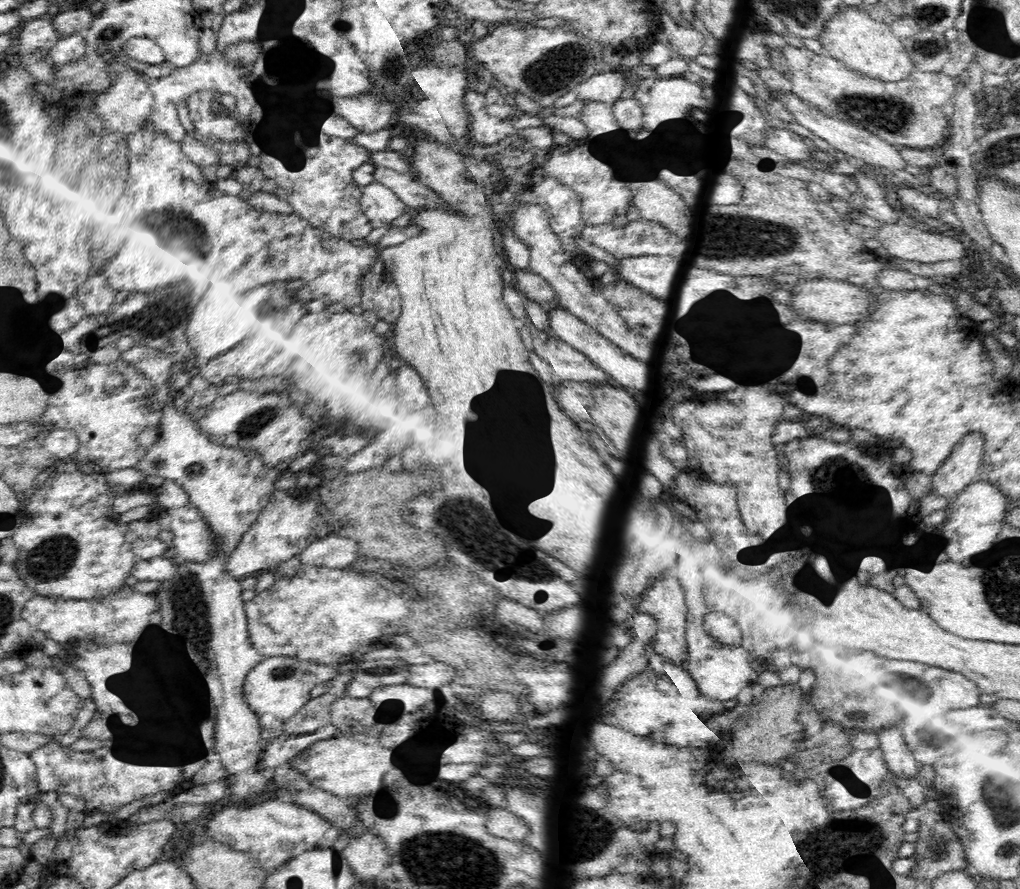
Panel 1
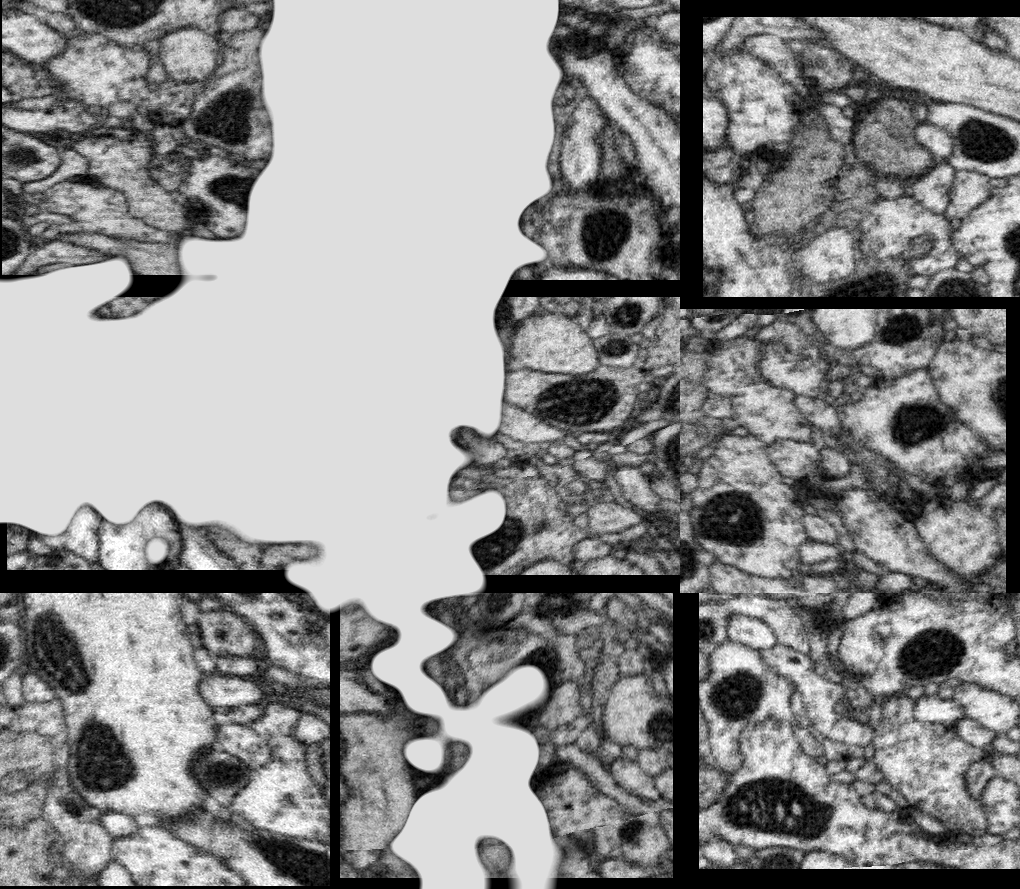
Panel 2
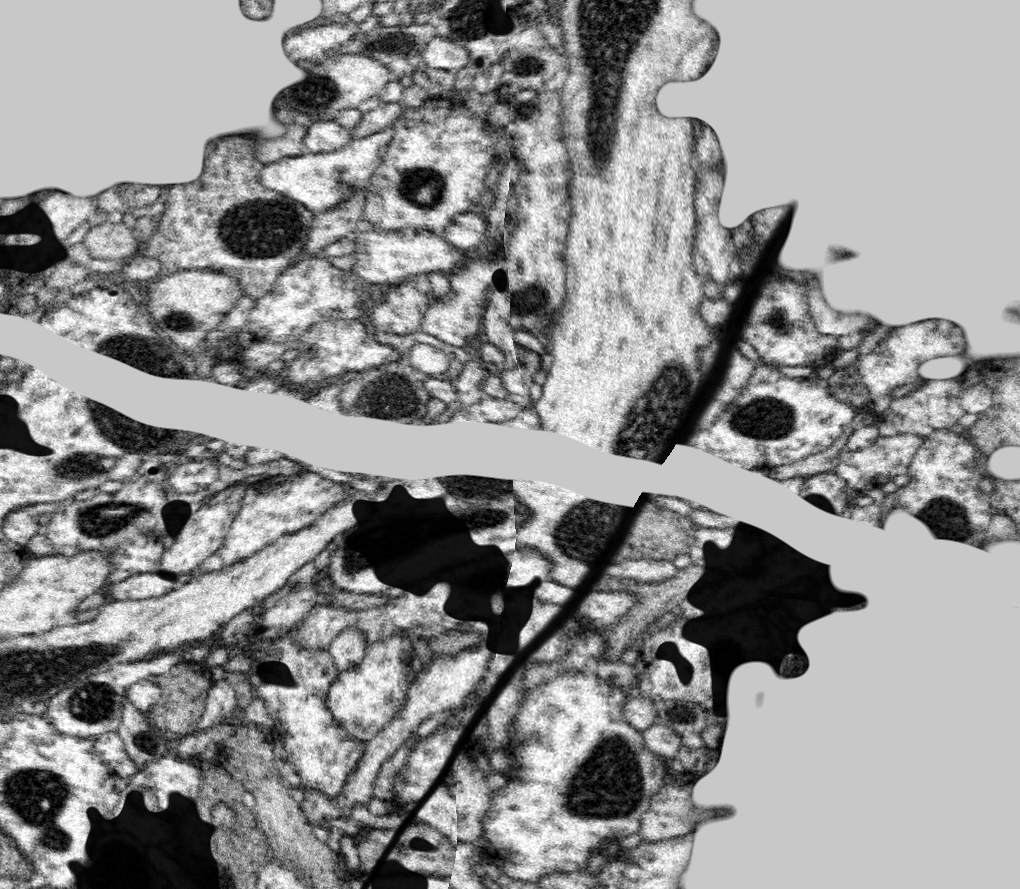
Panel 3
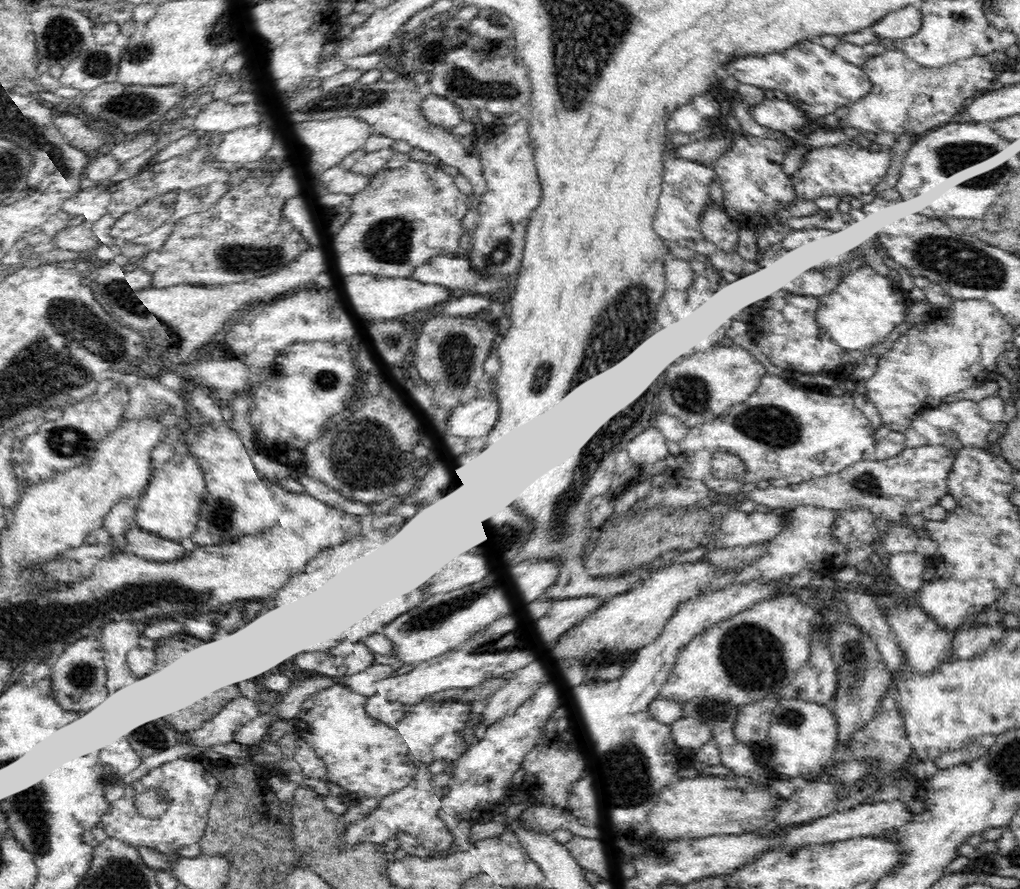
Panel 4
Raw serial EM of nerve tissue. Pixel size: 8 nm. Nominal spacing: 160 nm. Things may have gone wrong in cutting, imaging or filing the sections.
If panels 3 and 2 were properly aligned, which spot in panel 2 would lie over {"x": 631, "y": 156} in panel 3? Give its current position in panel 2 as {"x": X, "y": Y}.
{"x": 390, "y": 789}

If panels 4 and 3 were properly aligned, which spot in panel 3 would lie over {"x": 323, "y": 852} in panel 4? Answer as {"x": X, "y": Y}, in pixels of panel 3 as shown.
{"x": 297, "y": 873}

